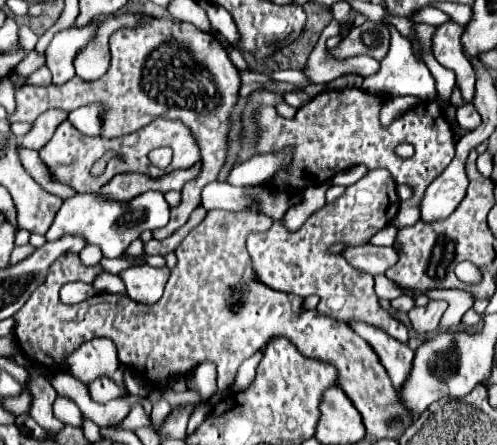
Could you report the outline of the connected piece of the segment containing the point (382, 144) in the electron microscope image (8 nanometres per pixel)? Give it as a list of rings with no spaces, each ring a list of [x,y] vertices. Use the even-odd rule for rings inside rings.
[[[345,88],[321,92],[317,98],[297,110],[295,120],[281,118],[274,107],[263,106],[257,118],[261,124],[257,152],[263,154],[285,146],[295,146],[291,168],[277,174],[269,186],[293,192],[317,182],[327,182],[339,170],[355,164],[365,164],[367,168],[387,168],[397,184],[409,184],[415,192],[415,198],[400,202],[399,212],[391,224],[397,228],[415,224],[415,220],[419,220],[419,200],[423,198],[427,184],[431,184],[431,180],[435,180],[435,176],[439,176],[455,156],[455,136],[437,102],[419,104],[415,110],[407,110],[389,126],[381,126],[379,122],[381,104],[383,98],[379,96],[371,96],[359,88]],[[401,142],[415,146],[413,158],[403,160],[395,154],[395,146]]]

